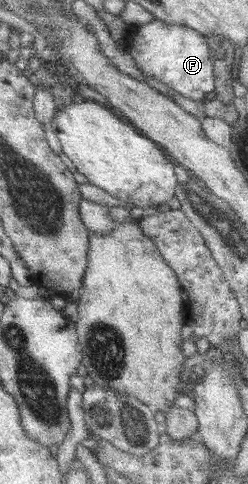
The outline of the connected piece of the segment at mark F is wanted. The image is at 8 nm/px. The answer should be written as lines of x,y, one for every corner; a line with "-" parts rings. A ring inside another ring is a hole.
161,19
135,28
132,32
132,51
137,58
139,68
147,75
154,76
165,85
170,85
176,92
182,93
198,102
206,102
208,95
217,92
217,66
213,61
213,47
208,37
197,29
186,25
173,24

